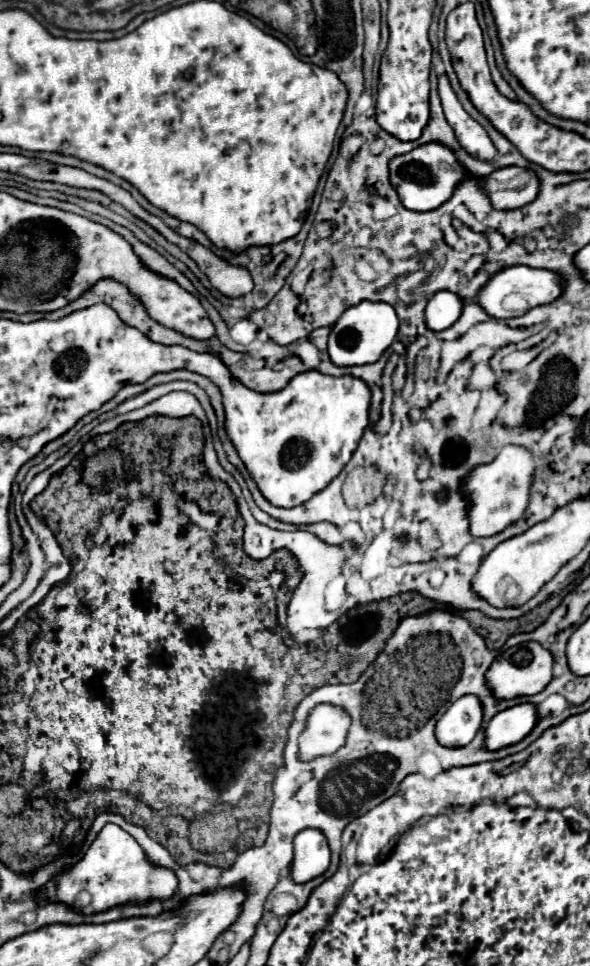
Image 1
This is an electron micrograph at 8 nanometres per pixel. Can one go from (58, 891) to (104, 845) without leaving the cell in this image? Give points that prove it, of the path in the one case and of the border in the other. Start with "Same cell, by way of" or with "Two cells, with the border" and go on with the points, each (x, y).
Same cell, by way of (79, 875)

